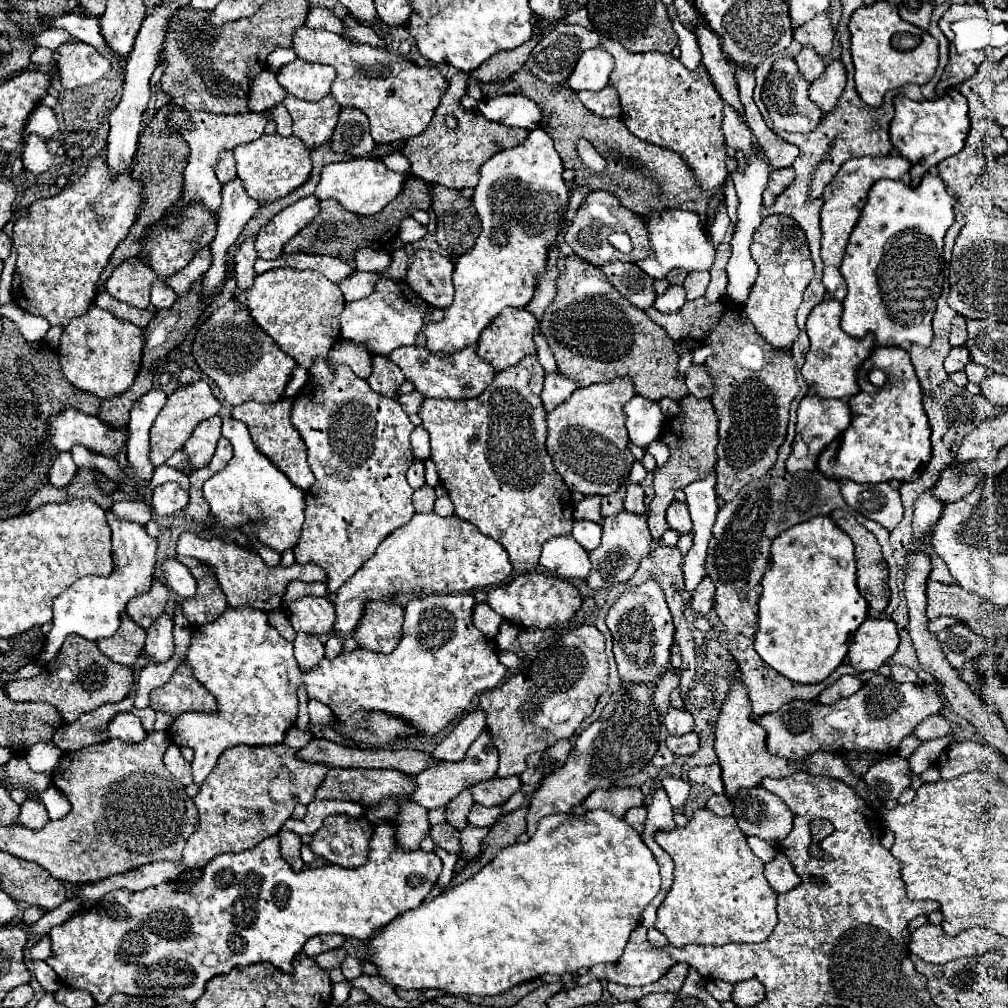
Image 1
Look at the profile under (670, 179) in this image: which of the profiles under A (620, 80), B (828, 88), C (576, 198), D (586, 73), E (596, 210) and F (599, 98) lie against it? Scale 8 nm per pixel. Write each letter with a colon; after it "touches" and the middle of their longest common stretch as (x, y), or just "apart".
A: touches (673, 152)
B: apart
C: touches (582, 185)
D: touches (571, 87)
E: touches (617, 199)
F: touches (593, 112)

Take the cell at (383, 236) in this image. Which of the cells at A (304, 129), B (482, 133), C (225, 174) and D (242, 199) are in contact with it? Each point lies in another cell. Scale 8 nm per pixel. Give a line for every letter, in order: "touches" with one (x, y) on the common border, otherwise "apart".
A: apart
B: touches (419, 178)
C: apart
D: apart

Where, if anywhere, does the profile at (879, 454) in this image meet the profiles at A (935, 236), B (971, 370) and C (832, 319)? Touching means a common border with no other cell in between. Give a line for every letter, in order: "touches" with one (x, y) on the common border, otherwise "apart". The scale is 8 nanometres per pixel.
A: touches (888, 346)
B: apart
C: touches (859, 375)

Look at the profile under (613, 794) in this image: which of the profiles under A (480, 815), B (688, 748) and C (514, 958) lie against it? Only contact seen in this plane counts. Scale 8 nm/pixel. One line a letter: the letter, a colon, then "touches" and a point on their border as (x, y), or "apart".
A: apart
B: apart
C: touches (606, 811)

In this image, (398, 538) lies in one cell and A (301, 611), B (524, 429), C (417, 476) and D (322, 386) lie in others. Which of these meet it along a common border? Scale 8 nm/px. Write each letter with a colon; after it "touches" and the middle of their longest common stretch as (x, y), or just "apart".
A: touches (334, 614)
B: touches (487, 536)
C: apart
D: touches (372, 554)

